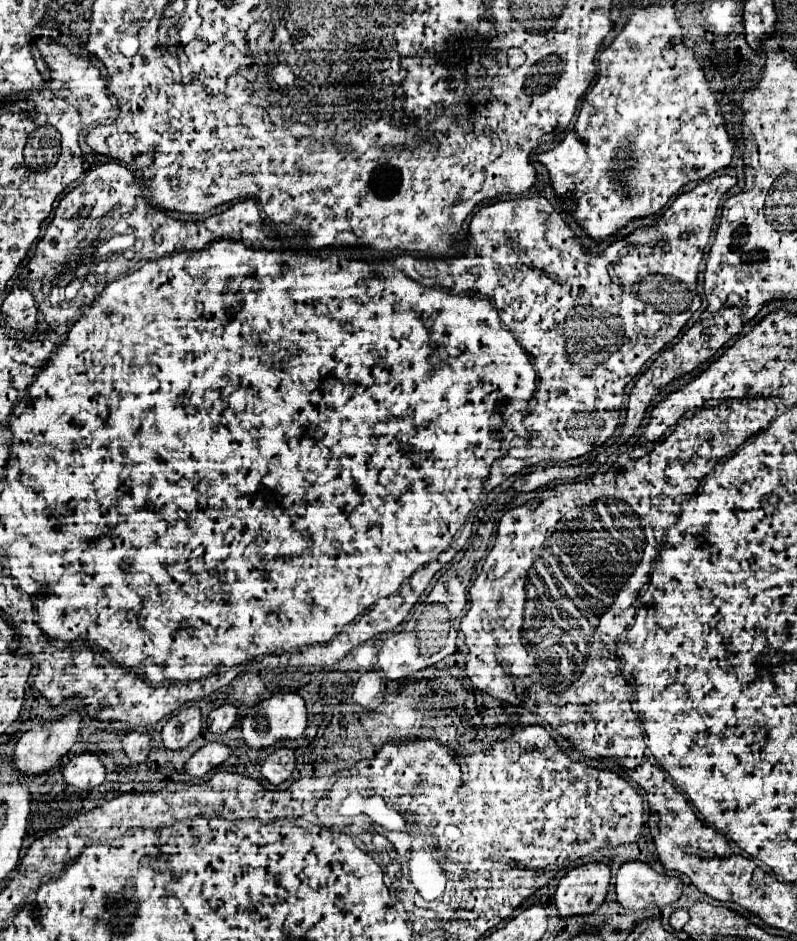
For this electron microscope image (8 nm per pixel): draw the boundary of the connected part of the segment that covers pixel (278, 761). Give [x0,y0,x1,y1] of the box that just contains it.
[260,747,296,785]

